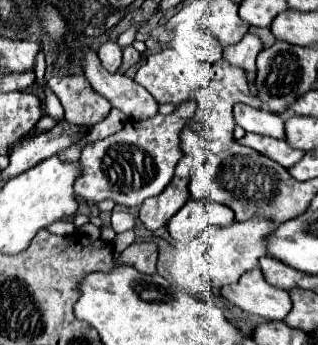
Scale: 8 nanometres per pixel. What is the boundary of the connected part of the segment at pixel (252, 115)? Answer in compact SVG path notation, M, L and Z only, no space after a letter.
M235 105L233 109L237 125L241 125L249 133L273 137L273 139L283 139L285 137L285 127L283 119L271 111L265 109L253 109L249 105Z

